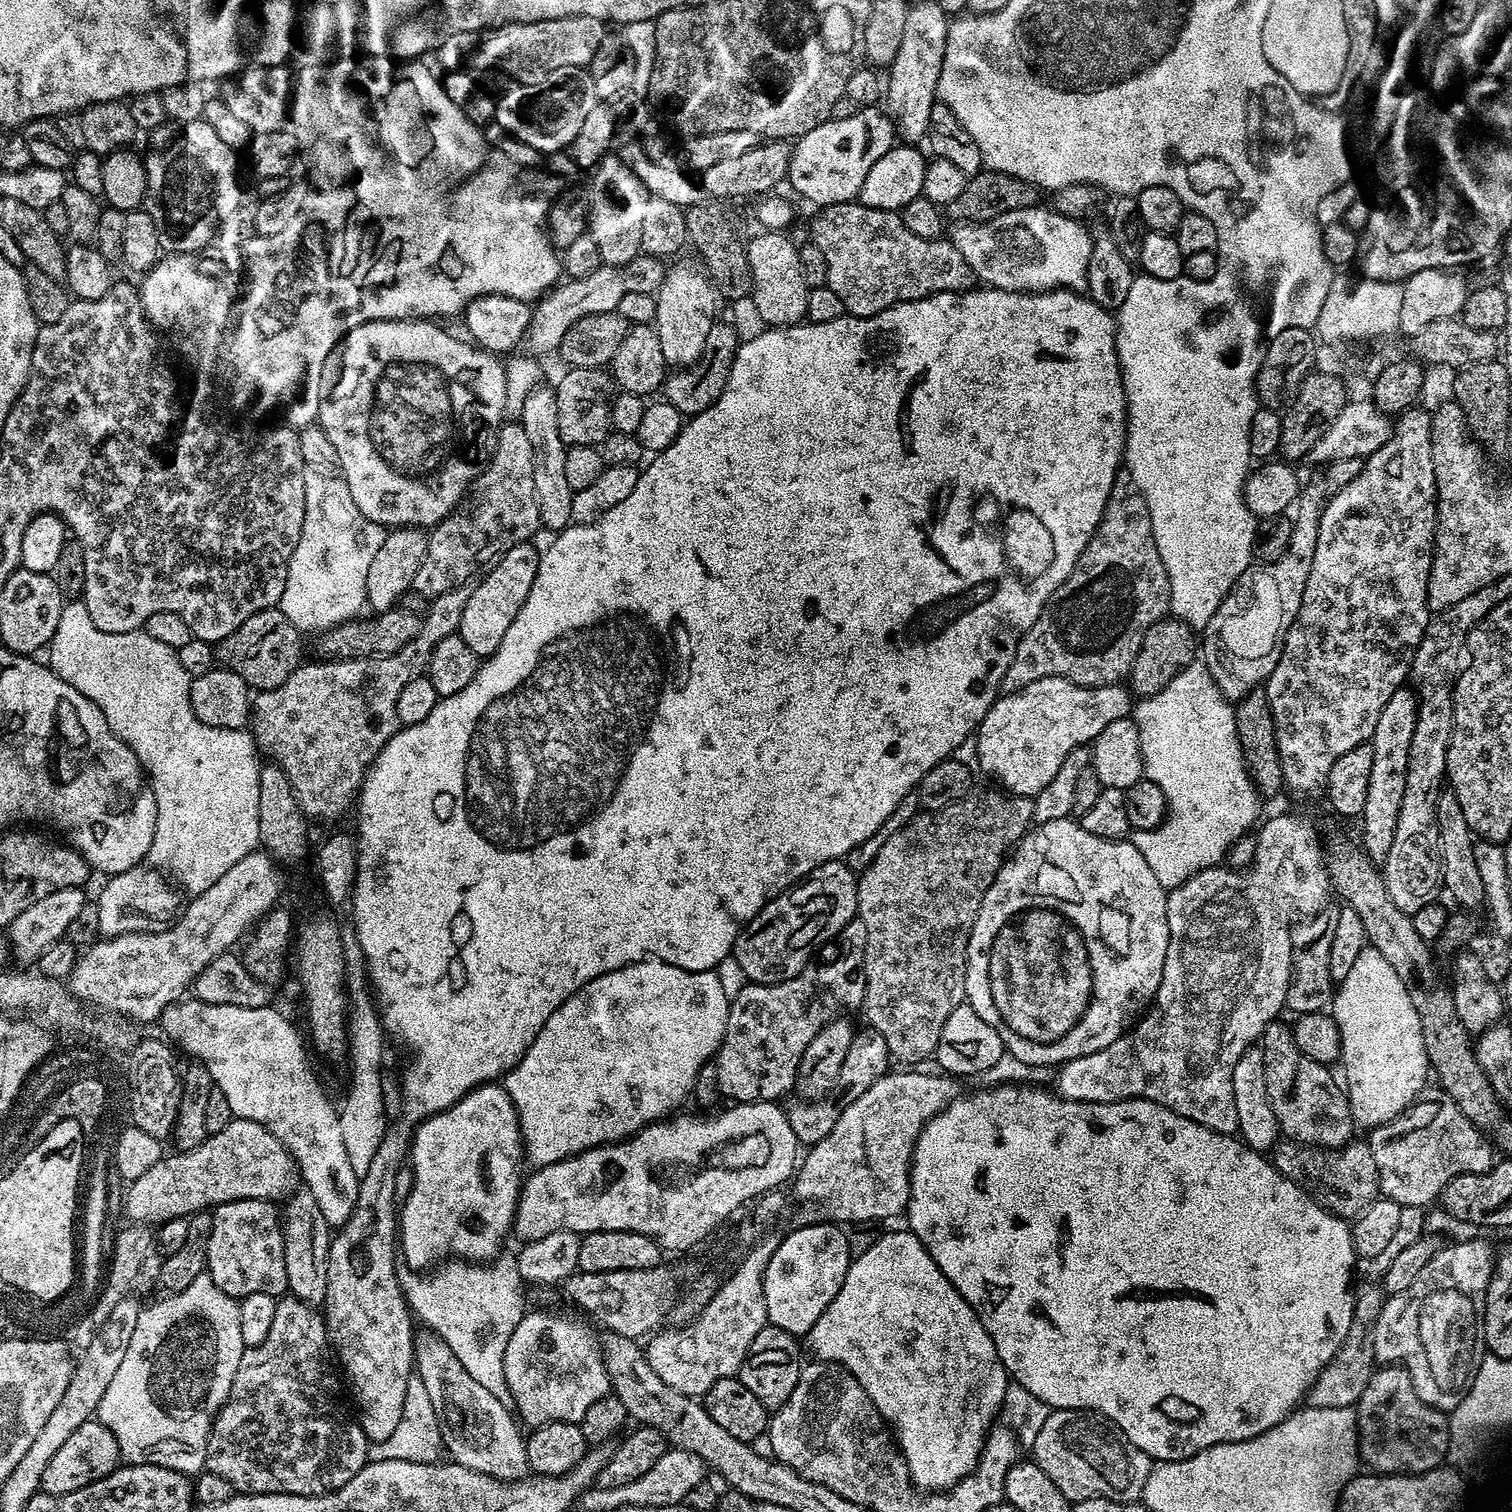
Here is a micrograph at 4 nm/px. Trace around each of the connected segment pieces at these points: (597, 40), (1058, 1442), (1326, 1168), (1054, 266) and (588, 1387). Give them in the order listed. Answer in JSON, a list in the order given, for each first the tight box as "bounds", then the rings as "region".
[{"bounds":[434,16,605,85],"region":[[[585,16],[503,24],[481,33],[450,34],[446,42],[436,48],[434,59],[441,64],[444,72],[484,68],[483,70],[505,72],[517,85],[542,84],[553,74],[559,73],[562,66],[582,68],[591,65],[604,35],[605,21]]]},{"bounds":[1030,1408,1154,1504],"region":[[[1058,1408],[1052,1410],[1039,1431],[1037,1441],[1030,1449],[1034,1462],[1062,1490],[1069,1502],[1106,1498],[1119,1504],[1134,1504],[1143,1497],[1146,1478],[1152,1473],[1154,1463],[1148,1453],[1138,1450],[1121,1434],[1115,1423],[1109,1422],[1095,1412],[1085,1412],[1083,1408]]]},{"bounds":[1270,1142,1380,1218],"region":[[[1277,1142],[1270,1149],[1270,1163],[1277,1172],[1292,1174],[1301,1172],[1316,1183],[1315,1199],[1338,1218],[1355,1218],[1367,1204],[1377,1199],[1380,1192],[1378,1166],[1374,1166],[1374,1154],[1370,1154],[1367,1142],[1349,1142],[1342,1148],[1325,1150],[1295,1142]]]},{"bounds":[950,207,1092,292],"region":[[[1040,207],[1019,208],[1013,212],[1004,212],[1001,216],[996,216],[993,220],[986,220],[982,224],[960,222],[953,227],[956,229],[950,234],[950,241],[958,250],[958,254],[970,266],[972,275],[977,281],[993,288],[1001,288],[1003,292],[1050,292],[1053,290],[1080,290],[1085,287],[1084,276],[1088,273],[1088,262],[1090,260],[1090,250],[1092,249],[1092,232],[1089,229],[1084,229],[1080,225],[1081,221],[1079,219],[1063,216],[1061,212],[1055,211],[1051,207],[1048,207],[1049,209]]]},{"bounds":[504,1310,609,1422],"region":[[[552,1310],[529,1311],[518,1322],[517,1328],[506,1343],[504,1372],[506,1386],[511,1395],[515,1392],[552,1392],[552,1416],[555,1420],[579,1422],[586,1414],[589,1404],[600,1396],[609,1395],[606,1385],[608,1371],[604,1369],[604,1358],[595,1335],[591,1336],[580,1324],[568,1316],[555,1316]]]}]

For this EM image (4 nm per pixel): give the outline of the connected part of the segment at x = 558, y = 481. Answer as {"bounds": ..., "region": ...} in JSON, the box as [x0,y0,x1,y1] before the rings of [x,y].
{"bounds":[518,386,573,534],"region":[[[539,386],[529,394],[525,400],[525,404],[522,406],[518,415],[518,422],[526,430],[526,434],[530,437],[530,450],[534,450],[534,494],[536,495],[536,501],[538,502],[538,514],[540,515],[541,525],[546,529],[549,528],[549,533],[555,534],[564,531],[565,528],[569,527],[573,523],[572,518],[572,487],[566,482],[566,454],[568,448],[562,442],[562,434],[558,434],[558,402],[556,401],[556,393],[551,387]]]}

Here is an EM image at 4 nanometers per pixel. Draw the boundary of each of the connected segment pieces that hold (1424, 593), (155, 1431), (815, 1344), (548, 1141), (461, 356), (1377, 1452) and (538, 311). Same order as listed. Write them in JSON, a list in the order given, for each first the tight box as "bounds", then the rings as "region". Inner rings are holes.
[{"bounds":[1262,410,1436,796],"region":[[[1409,410],[1395,421],[1392,437],[1364,460],[1358,478],[1354,478],[1350,486],[1331,493],[1325,503],[1318,530],[1318,546],[1314,546],[1314,563],[1310,566],[1310,578],[1306,578],[1306,590],[1302,590],[1302,606],[1298,606],[1298,614],[1284,634],[1280,657],[1262,688],[1276,723],[1276,749],[1280,755],[1280,769],[1287,791],[1297,792],[1300,796],[1316,796],[1319,792],[1321,795],[1328,787],[1330,766],[1334,766],[1342,754],[1354,750],[1354,746],[1371,741],[1378,726],[1378,718],[1382,718],[1382,710],[1386,702],[1390,702],[1390,694],[1405,687],[1412,671],[1414,654],[1430,623],[1428,579],[1432,569],[1432,546],[1436,539],[1436,475],[1432,457],[1432,417],[1427,411],[1416,411]]]},{"bounds":[98,1275,245,1474],"region":[[[208,1275],[199,1276],[196,1283],[163,1298],[149,1308],[141,1307],[132,1341],[118,1365],[118,1374],[110,1381],[110,1390],[102,1394],[98,1419],[116,1436],[125,1461],[147,1462],[192,1474],[205,1467],[206,1437],[212,1433],[212,1422],[220,1406],[226,1402],[236,1361],[245,1346],[242,1328],[236,1324],[237,1301],[220,1292]]]},{"bounds":[806,1230,1010,1493],"region":[[[903,1230],[904,1232],[888,1232],[880,1236],[860,1257],[853,1259],[848,1266],[848,1273],[844,1275],[842,1286],[836,1292],[834,1302],[826,1306],[826,1310],[818,1318],[818,1322],[812,1324],[811,1330],[806,1333],[806,1340],[812,1347],[812,1352],[817,1361],[830,1364],[840,1364],[847,1372],[854,1374],[866,1390],[870,1402],[880,1411],[880,1415],[890,1425],[894,1433],[894,1439],[904,1457],[908,1474],[912,1477],[912,1483],[917,1489],[925,1493],[939,1492],[953,1488],[963,1476],[968,1476],[976,1468],[980,1461],[980,1453],[984,1450],[984,1442],[988,1438],[990,1429],[993,1427],[992,1419],[997,1419],[998,1413],[1003,1406],[1003,1395],[1010,1383],[1008,1371],[1004,1369],[1004,1363],[998,1358],[998,1350],[986,1330],[982,1326],[979,1316],[974,1309],[962,1298],[962,1294],[955,1285],[948,1281],[942,1274],[942,1270],[934,1262],[931,1252],[927,1252],[923,1242],[917,1238],[915,1231]]]},{"bounds":[502,958,729,1168],"region":[[[653,958],[607,972],[582,986],[550,1014],[530,1050],[502,1080],[520,1119],[518,1132],[526,1160],[544,1168],[588,1148],[631,1138],[641,1128],[671,1117],[695,1089],[698,1070],[720,1049],[729,1003],[715,971],[691,972]]]},{"bounds":[318,318,507,529],"region":[[[428,318],[419,320],[371,320],[369,324],[350,330],[348,335],[326,358],[318,386],[318,425],[326,432],[330,443],[338,450],[339,471],[342,479],[350,486],[350,494],[358,508],[368,520],[383,524],[389,529],[405,526],[434,526],[439,520],[445,520],[456,509],[456,503],[464,497],[469,486],[485,465],[483,459],[476,460],[476,444],[470,438],[466,424],[484,424],[499,427],[502,422],[500,414],[505,411],[507,402],[507,374],[501,357],[486,354],[479,346],[469,346],[446,337],[443,327]]]},{"bounds":[1354,1366,1450,1474],"region":[[[1380,1366],[1373,1371],[1360,1401],[1354,1406],[1358,1433],[1358,1456],[1369,1464],[1376,1474],[1419,1474],[1445,1463],[1444,1455],[1450,1452],[1450,1420],[1439,1408],[1430,1406],[1418,1398],[1410,1374],[1399,1366]]]},{"bounds":[526,254,666,357],"region":[[[641,254],[624,266],[601,266],[592,274],[577,279],[565,279],[557,283],[550,291],[539,297],[538,306],[532,308],[532,326],[526,337],[527,347],[532,347],[531,355],[542,357],[543,352],[555,353],[560,347],[563,335],[574,322],[587,315],[613,312],[622,302],[623,296],[633,291],[657,293],[666,275],[666,265],[663,259],[647,254]],[[636,276],[636,284],[632,277]]]}]

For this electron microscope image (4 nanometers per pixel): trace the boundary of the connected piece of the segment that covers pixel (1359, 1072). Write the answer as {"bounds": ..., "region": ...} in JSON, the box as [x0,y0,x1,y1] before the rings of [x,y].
{"bounds":[1330,974,1430,1130],"region":[[[1346,974],[1331,997],[1330,1015],[1340,1031],[1343,1083],[1353,1121],[1364,1130],[1390,1122],[1397,1112],[1406,1110],[1425,1091],[1424,1079],[1430,1076],[1418,1010],[1414,1010],[1414,1002],[1410,1002],[1402,978],[1398,978],[1398,974]]]}

